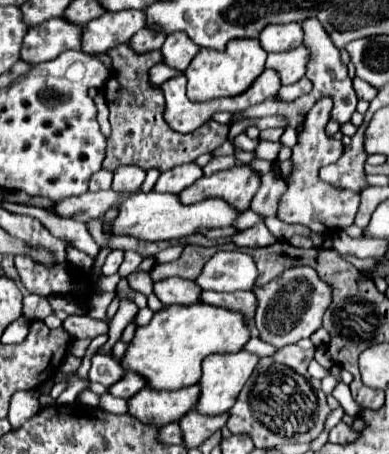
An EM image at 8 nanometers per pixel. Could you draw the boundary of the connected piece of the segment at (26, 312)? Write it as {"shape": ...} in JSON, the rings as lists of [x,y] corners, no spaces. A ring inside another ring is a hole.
{"shape":[[[28,294],[24,296],[24,306],[22,306],[22,316],[32,322],[32,320],[44,320],[46,316],[52,314],[52,308],[44,296],[34,296]]]}

